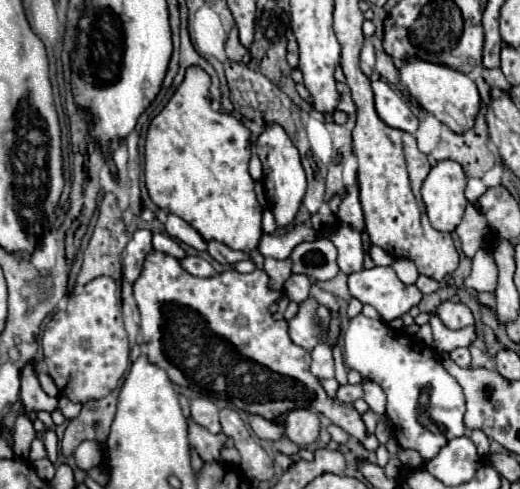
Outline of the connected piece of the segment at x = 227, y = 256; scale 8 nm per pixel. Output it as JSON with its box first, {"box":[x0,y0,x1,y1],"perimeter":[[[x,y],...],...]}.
{"box":[209,241,249,265],"perimeter":[[[209,241],[209,255],[219,261],[221,265],[235,265],[237,261],[243,261],[243,259],[249,259],[249,253],[243,253],[243,251],[233,251],[229,249],[227,245],[219,243],[219,241]]]}

